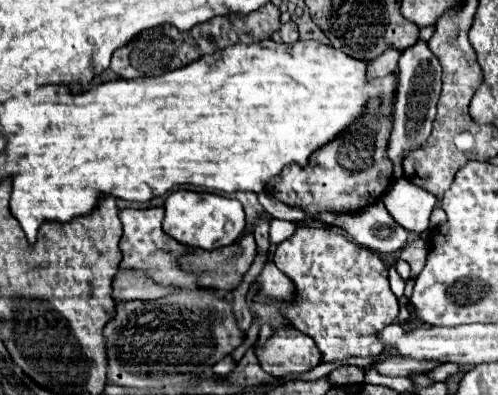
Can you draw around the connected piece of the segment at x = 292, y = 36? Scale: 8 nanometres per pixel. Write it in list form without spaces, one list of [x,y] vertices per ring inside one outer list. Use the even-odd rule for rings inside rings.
[[[294,22],[282,24],[282,28],[272,36],[274,42],[296,42],[298,40],[298,28]]]

